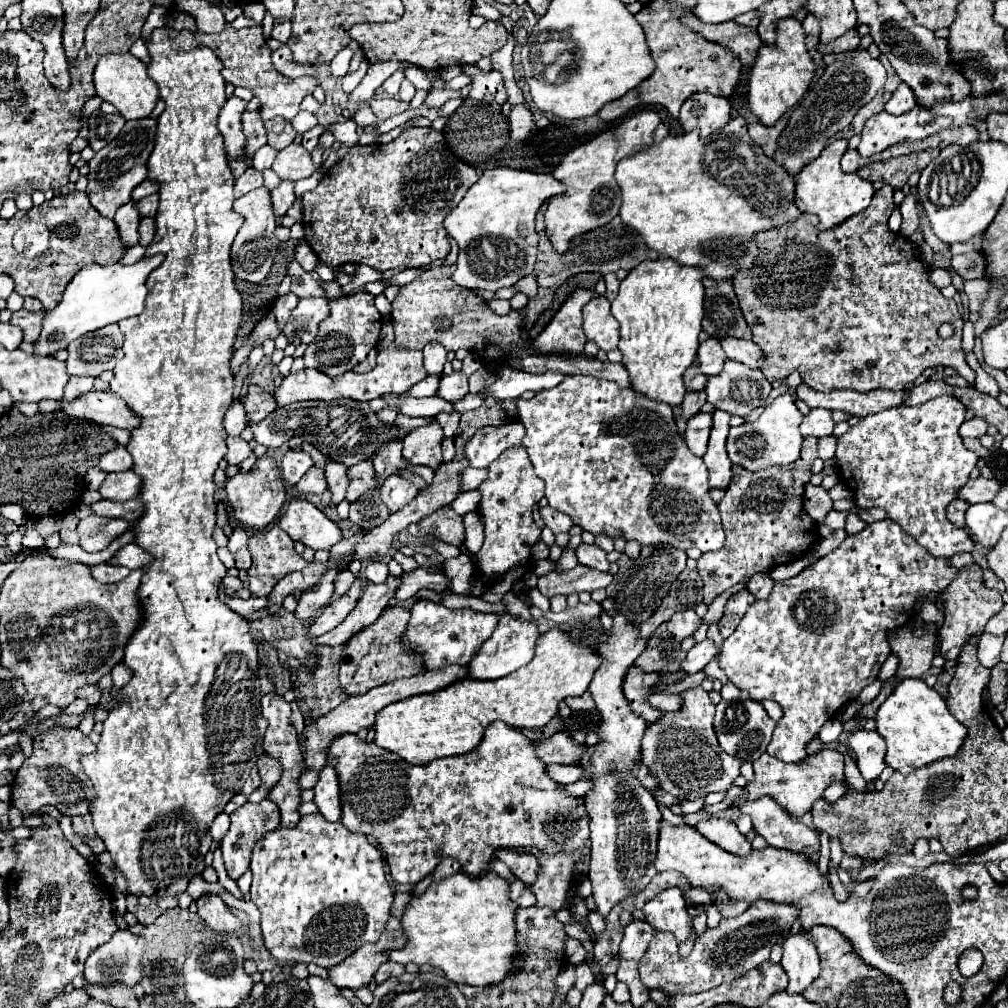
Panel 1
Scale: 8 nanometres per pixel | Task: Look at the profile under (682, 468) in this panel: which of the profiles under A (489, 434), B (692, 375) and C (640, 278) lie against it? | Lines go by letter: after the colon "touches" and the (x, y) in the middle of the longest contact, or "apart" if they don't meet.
A: touches (524, 431)
B: apart
C: touches (650, 397)

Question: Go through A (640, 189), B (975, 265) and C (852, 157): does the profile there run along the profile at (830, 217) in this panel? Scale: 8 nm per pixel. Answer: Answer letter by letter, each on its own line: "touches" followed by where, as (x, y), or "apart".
A: touches (794, 196)
B: apart
C: touches (841, 166)

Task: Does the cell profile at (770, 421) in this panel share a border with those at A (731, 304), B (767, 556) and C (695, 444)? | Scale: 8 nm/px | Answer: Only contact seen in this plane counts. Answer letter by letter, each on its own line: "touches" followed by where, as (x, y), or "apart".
A: apart
B: touches (774, 465)
C: apart

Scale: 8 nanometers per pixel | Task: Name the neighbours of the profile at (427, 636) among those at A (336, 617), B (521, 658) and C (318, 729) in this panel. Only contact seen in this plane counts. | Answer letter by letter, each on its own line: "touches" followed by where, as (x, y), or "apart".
A: apart
B: touches (484, 641)
C: touches (446, 665)

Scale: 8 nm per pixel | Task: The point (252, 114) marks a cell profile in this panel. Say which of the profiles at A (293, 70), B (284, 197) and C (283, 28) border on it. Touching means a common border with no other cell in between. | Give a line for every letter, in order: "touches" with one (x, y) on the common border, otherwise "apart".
A: apart
B: apart
C: apart

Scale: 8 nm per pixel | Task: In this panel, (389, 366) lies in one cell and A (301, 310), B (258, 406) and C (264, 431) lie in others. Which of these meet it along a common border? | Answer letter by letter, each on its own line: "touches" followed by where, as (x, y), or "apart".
A: apart
B: touches (275, 400)
C: touches (324, 401)

